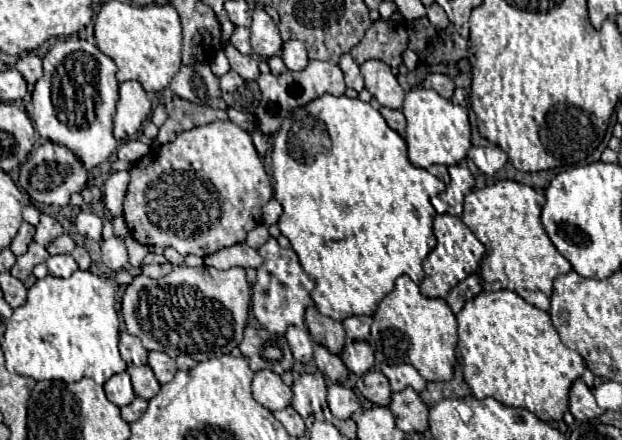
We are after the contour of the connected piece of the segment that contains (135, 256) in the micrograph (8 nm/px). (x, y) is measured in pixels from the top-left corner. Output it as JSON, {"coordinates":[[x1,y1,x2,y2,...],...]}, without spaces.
{"coordinates":[[131,235,125,237,125,243,127,243,127,251,129,251,129,263,131,263,133,267,141,267,141,259,149,253,149,249,147,249,145,245,137,243]]}

